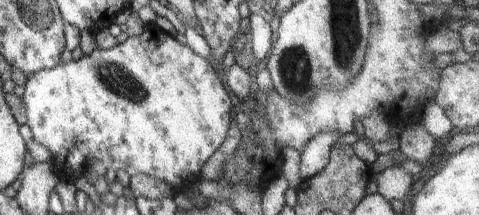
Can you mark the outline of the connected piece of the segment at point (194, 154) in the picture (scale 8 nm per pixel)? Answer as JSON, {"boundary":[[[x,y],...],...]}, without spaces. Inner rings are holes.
{"boundary":[[[146,25],[145,32],[142,36],[131,37],[123,44],[117,44],[110,49],[97,48],[89,56],[83,56],[75,62],[74,60],[64,63],[52,69],[45,69],[28,76],[27,84],[25,85],[24,96],[22,96],[25,110],[27,113],[26,124],[32,131],[33,139],[50,149],[54,154],[54,166],[58,176],[64,174],[66,181],[73,180],[73,174],[78,170],[86,170],[93,162],[94,158],[102,160],[107,169],[112,168],[116,172],[125,170],[132,177],[133,175],[143,173],[151,175],[153,178],[162,180],[174,190],[178,192],[190,192],[201,180],[201,170],[209,158],[220,148],[226,140],[229,127],[231,125],[233,113],[233,104],[231,103],[228,90],[221,82],[217,70],[204,58],[195,54],[188,45],[180,44],[176,38],[173,38],[166,32],[162,31],[157,25]]]}

